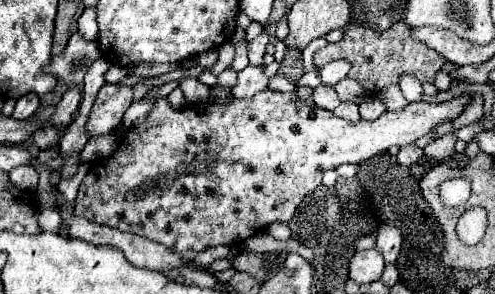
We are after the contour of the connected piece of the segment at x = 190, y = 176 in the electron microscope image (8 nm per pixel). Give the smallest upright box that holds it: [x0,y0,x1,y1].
[74,89,472,259]

